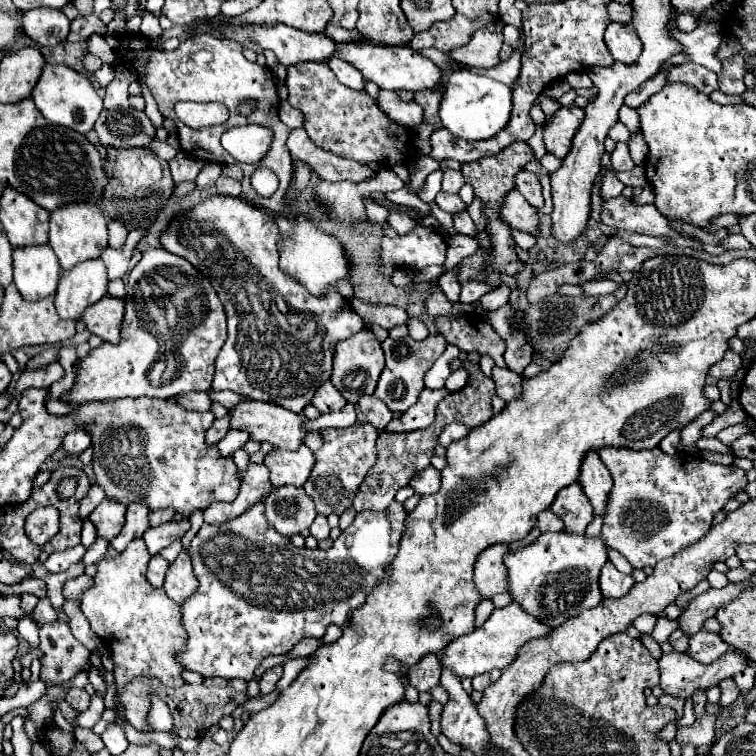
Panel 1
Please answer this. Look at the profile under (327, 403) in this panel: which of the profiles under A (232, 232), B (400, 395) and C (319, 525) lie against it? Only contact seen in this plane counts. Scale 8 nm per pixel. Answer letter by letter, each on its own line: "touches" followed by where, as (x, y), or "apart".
A: touches (317, 389)
B: apart
C: apart

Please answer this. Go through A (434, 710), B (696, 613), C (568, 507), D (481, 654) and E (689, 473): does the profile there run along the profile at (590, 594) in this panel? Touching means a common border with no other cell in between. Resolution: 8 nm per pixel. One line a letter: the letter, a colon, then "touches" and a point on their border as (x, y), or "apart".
A: apart
B: apart
C: touches (573, 532)
D: touches (532, 615)
E: touches (604, 542)

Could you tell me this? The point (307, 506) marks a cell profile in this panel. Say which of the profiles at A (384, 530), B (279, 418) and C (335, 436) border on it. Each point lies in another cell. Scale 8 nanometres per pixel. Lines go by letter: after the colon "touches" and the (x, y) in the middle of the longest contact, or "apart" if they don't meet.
A: touches (270, 524)
B: apart
C: touches (311, 499)

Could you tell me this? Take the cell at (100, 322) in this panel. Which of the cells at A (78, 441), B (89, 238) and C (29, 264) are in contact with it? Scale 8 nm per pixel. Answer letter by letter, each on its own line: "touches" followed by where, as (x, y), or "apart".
A: apart
B: apart
C: apart

